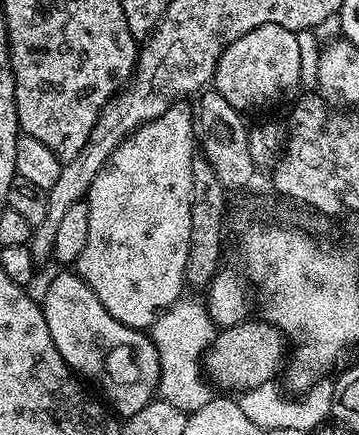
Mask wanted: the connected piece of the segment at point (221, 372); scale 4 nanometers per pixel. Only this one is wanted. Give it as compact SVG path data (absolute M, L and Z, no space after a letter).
M248 318L216 333L203 356L203 366L208 379L215 386L217 384L225 392L242 394L258 390L263 384L272 381L280 368L282 371L286 358L287 339L282 331L264 320Z

